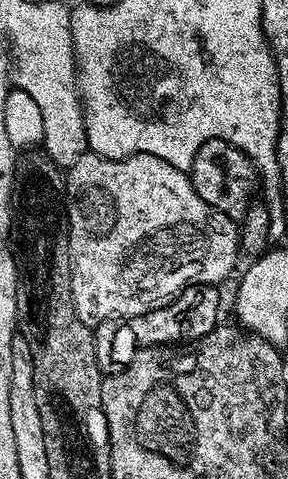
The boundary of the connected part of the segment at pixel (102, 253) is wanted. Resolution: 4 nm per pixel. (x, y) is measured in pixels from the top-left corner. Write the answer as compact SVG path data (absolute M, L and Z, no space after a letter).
M85 151L72 165L67 166L66 180L64 183L63 196L66 198L66 216L68 219L68 250L72 256L72 294L74 295L74 311L78 311L78 319L82 323L99 327L104 321L109 319L131 319L141 317L147 313L154 313L157 309L171 305L173 299L180 295L184 289L189 287L216 287L224 281L232 272L235 274L236 256L241 256L240 231L237 222L210 207L194 191L191 176L185 170L174 167L158 155L146 155L145 153L135 153L126 159L106 159L97 153Z

